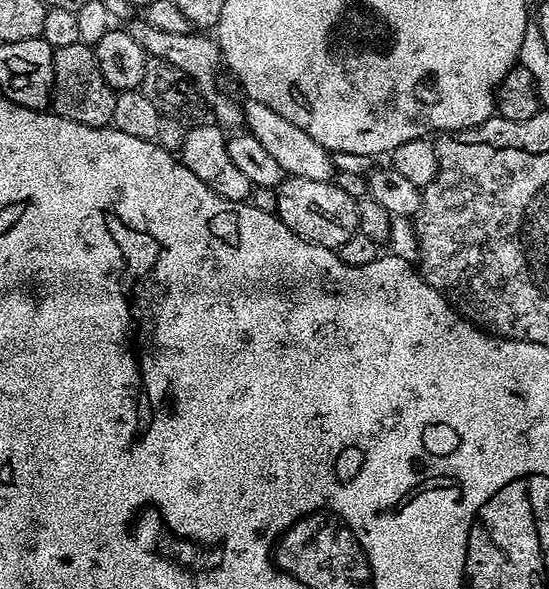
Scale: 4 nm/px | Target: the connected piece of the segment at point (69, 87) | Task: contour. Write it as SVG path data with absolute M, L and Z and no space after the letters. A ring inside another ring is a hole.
M74 43L54 48L53 89L50 106L54 114L69 121L77 121L86 127L108 126L113 117L113 105L117 92L101 77L101 65L97 65L94 46Z

